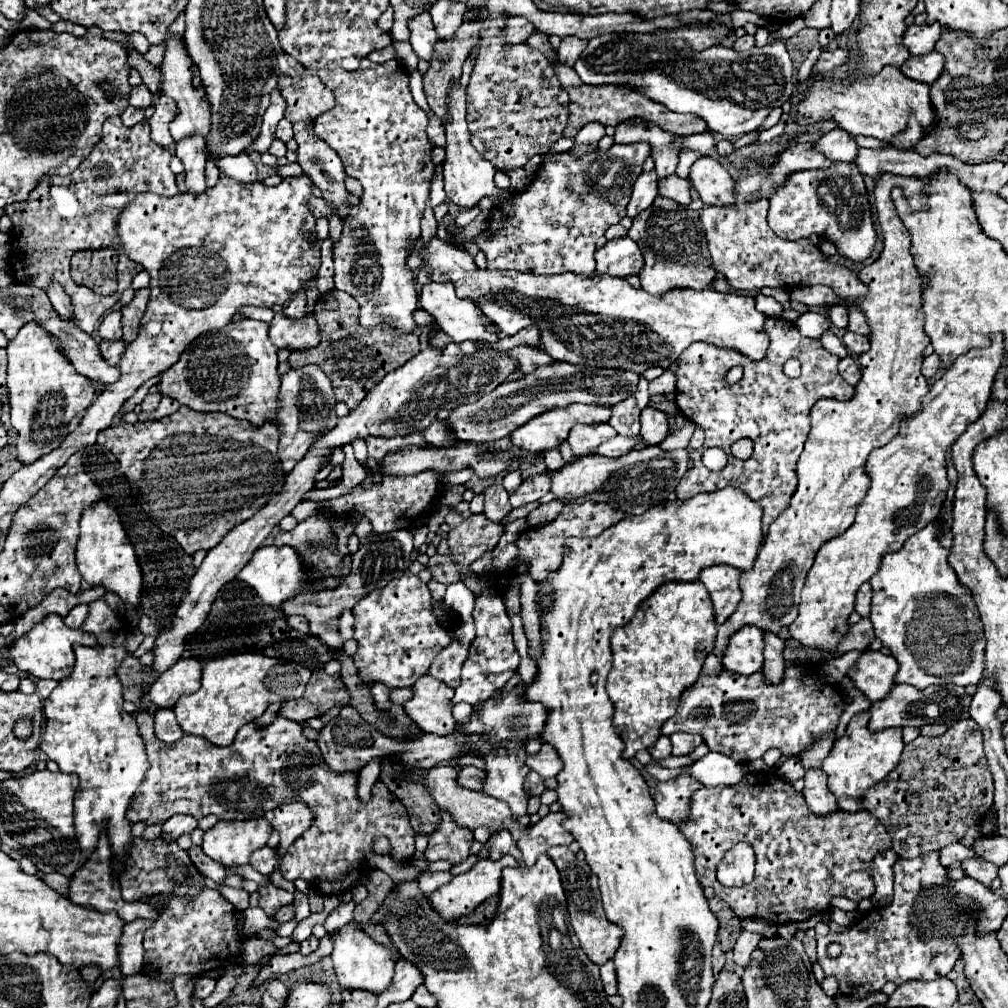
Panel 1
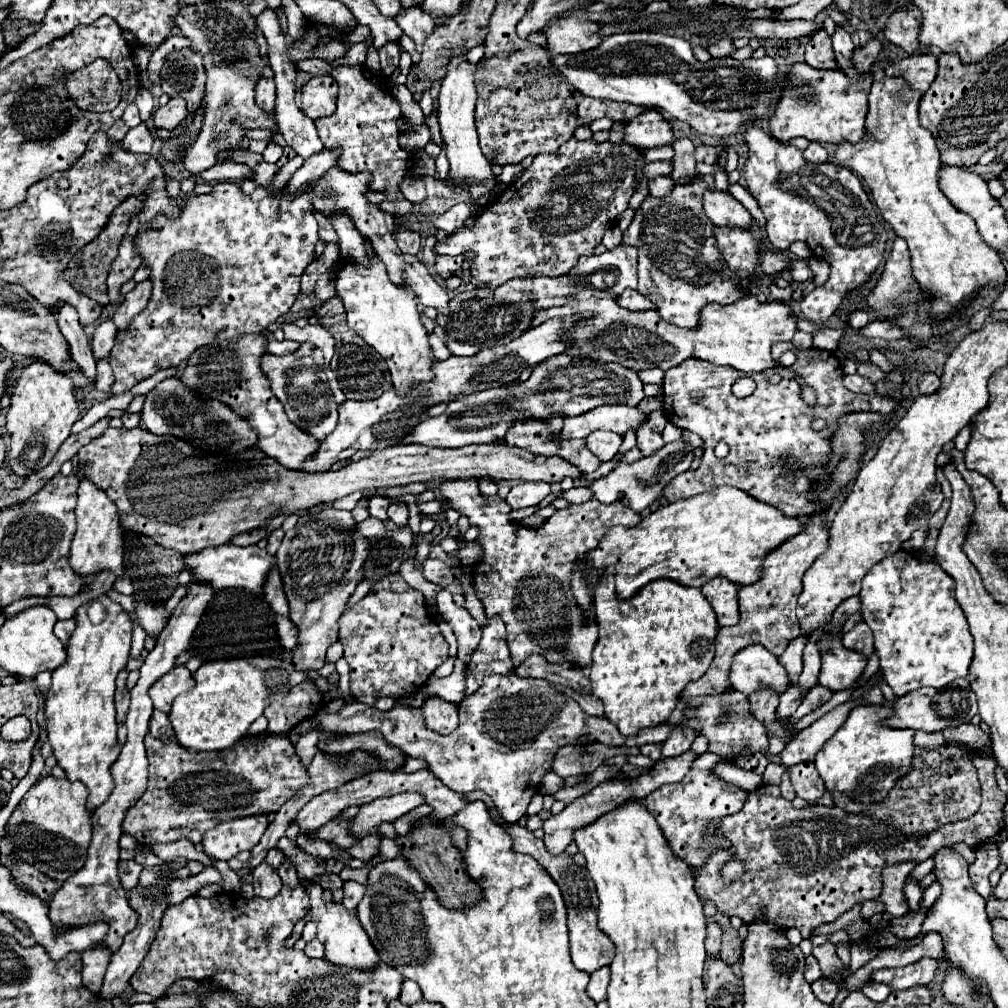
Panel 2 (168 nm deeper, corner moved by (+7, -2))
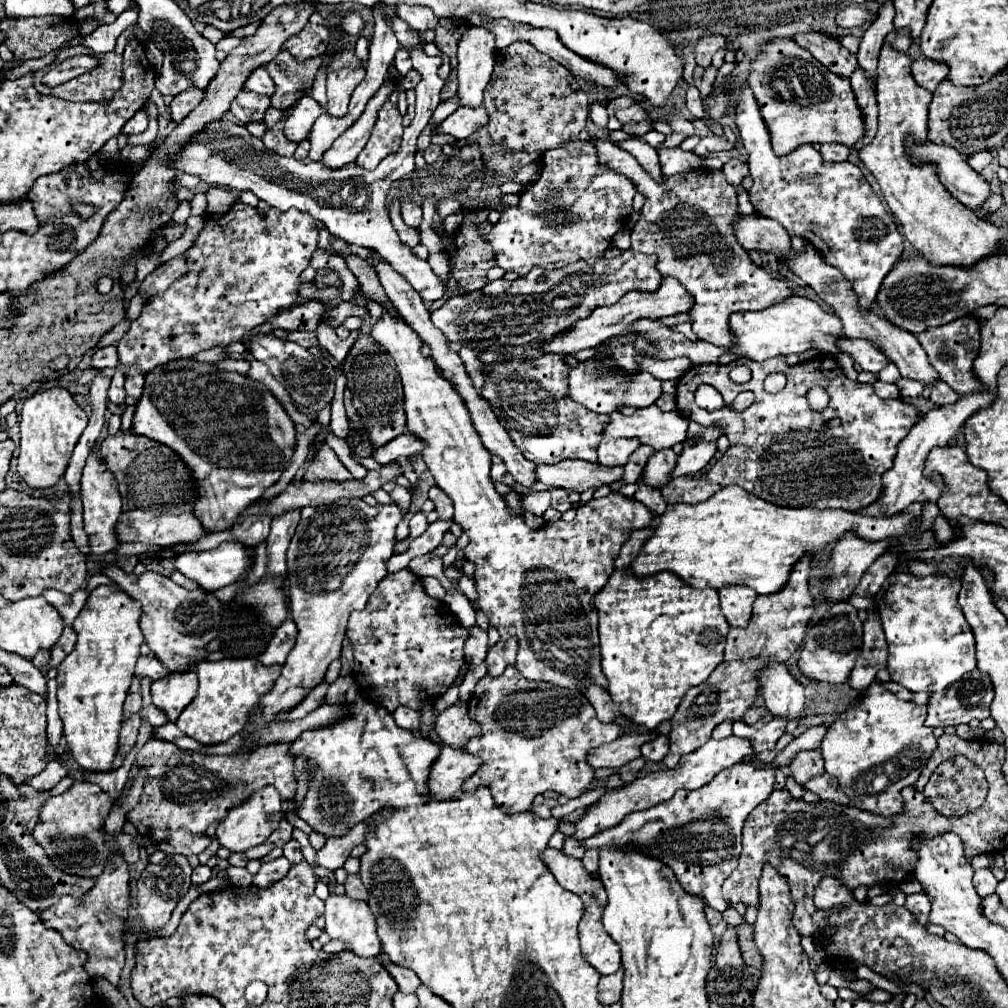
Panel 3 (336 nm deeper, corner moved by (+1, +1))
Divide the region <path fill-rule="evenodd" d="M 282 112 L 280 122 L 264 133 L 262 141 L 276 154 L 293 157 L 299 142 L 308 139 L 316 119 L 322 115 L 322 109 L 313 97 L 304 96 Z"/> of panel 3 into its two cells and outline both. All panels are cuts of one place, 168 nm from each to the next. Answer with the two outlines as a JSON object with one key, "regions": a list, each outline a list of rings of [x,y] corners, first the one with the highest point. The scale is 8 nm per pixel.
{"regions":[[[[311,96],[300,97],[287,110],[282,110],[280,119],[282,132],[290,141],[299,144],[303,139],[308,139],[309,132],[317,118],[322,115],[319,103]]],[[[277,122],[271,130],[267,130],[266,133],[264,133],[262,141],[269,150],[284,157],[293,157],[298,145],[285,137],[280,122]]]]}

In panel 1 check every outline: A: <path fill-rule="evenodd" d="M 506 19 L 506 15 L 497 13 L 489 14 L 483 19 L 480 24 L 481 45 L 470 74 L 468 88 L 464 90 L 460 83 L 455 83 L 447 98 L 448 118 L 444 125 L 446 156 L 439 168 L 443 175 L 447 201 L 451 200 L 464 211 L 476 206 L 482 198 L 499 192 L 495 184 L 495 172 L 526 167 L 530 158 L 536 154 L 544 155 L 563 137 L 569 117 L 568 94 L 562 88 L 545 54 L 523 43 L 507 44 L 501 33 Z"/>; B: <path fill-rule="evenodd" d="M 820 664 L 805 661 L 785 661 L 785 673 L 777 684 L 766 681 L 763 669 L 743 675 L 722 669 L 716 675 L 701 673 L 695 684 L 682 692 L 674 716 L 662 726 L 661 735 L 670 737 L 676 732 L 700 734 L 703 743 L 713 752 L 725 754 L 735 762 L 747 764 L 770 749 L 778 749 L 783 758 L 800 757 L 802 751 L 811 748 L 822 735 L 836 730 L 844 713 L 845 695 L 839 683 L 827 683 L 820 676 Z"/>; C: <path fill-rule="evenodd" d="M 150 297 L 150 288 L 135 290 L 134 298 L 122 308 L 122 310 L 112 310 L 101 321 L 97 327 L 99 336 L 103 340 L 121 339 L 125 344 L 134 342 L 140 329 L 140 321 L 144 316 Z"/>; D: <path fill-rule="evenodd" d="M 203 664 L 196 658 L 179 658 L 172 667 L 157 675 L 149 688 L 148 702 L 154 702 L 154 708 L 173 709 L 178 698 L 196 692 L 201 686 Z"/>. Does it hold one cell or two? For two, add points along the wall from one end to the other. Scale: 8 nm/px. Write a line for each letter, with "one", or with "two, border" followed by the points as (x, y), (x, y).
A: two, border (465, 90), (465, 119), (471, 145), (493, 165), (496, 171)
B: one
C: two, border (119, 310), (122, 327), (121, 339)
D: one

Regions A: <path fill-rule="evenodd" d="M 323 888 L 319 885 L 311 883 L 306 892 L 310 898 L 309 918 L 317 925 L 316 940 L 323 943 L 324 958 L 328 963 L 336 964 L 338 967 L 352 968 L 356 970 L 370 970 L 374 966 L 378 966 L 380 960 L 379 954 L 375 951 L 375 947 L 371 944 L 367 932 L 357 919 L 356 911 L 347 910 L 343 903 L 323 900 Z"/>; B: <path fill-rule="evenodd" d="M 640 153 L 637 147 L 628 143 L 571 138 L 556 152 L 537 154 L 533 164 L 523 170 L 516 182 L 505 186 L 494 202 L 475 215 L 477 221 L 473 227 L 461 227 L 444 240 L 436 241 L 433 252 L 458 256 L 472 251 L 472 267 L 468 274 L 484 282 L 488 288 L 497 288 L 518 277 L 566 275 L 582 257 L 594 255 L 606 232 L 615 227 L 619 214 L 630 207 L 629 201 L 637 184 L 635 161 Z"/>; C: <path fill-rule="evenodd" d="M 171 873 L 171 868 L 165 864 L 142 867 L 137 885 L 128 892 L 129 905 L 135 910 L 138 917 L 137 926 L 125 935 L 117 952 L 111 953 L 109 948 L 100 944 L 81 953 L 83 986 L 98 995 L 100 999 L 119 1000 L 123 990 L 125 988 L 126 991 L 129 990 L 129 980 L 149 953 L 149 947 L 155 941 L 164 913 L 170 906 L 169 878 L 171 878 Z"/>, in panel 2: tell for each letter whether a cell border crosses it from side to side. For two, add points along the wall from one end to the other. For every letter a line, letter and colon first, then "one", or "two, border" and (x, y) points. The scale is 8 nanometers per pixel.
A: one
B: one
C: two, border (112, 953), (104, 974), (98, 994)

